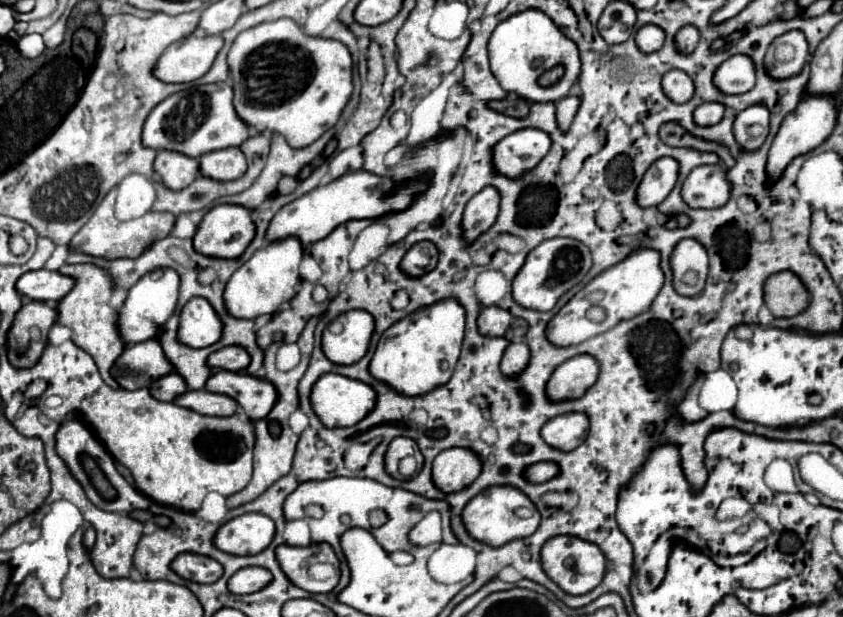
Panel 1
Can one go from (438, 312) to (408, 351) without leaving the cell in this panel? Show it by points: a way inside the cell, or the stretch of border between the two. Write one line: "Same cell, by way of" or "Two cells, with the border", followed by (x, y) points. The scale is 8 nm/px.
Same cell, by way of (423, 337)

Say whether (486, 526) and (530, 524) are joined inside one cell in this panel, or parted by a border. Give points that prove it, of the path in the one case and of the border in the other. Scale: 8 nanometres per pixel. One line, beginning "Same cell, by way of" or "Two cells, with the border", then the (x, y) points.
Same cell, by way of (508, 531)

